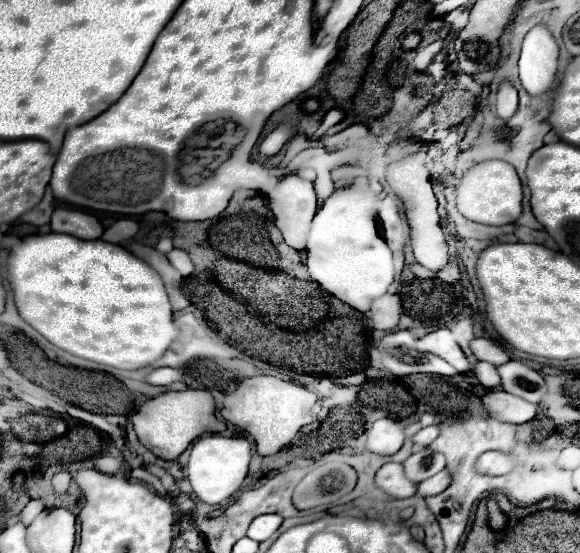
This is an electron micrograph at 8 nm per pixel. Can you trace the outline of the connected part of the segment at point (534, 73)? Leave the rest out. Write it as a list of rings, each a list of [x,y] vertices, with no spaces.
[[[533,26],[525,40],[519,58],[519,78],[531,96],[547,92],[557,74],[559,46],[547,26]]]

